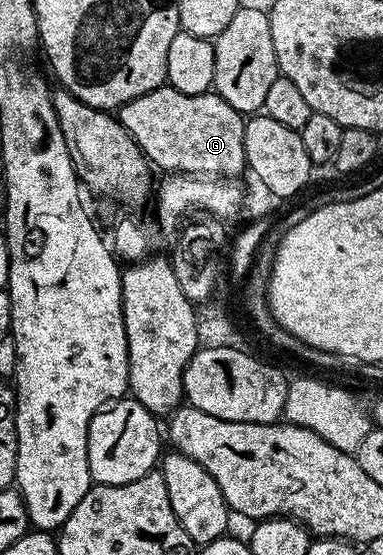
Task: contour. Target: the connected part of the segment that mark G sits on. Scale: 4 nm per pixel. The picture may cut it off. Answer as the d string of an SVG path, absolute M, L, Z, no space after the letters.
M163 84L152 92L140 96L131 102L118 107L116 117L136 140L138 147L146 154L146 159L162 172L177 172L195 176L221 176L231 180L237 179L241 170L247 169L246 153L244 152L244 128L246 123L232 104L228 104L217 92L205 94L185 94L176 87Z

